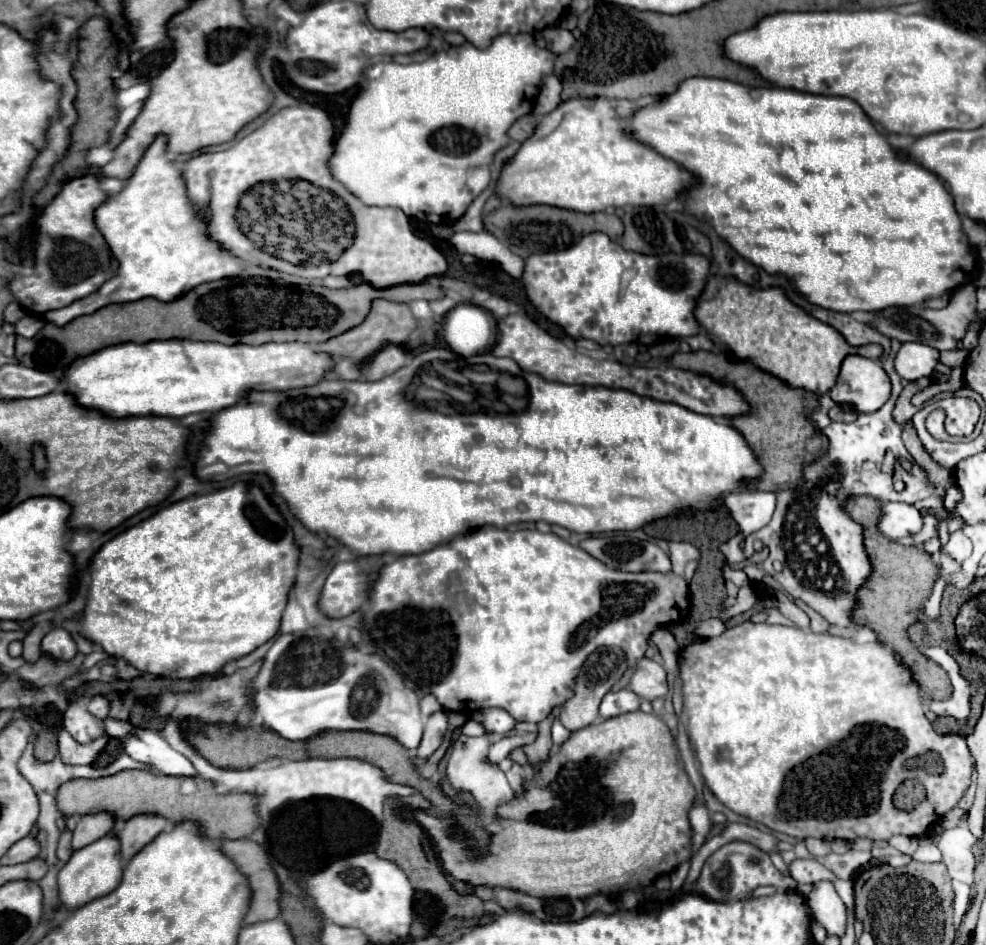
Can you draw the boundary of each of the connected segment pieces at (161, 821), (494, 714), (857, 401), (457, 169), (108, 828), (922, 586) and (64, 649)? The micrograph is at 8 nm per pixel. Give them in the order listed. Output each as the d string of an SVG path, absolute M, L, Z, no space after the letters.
M136 814L130 820L124 820L118 828L118 836L122 842L120 848L122 856L126 860L132 858L166 828L168 828L168 820L158 814Z
M488 708L488 710L480 710L478 712L478 722L484 726L486 732L494 732L494 734L508 734L514 730L514 718L500 708Z
M848 356L842 362L838 382L830 390L836 404L852 406L858 412L876 412L890 398L890 378L882 366L864 356Z
M502 34L492 40L492 44L486 50L480 50L472 46L470 42L464 42L462 46L454 46L450 50L436 52L426 62L412 62L412 64L398 64L398 62L378 62L370 66L364 74L360 94L356 96L352 104L352 112L348 116L348 124L342 130L342 134L336 138L336 152L330 160L330 168L336 180L340 180L356 198L360 198L368 206L392 206L400 208L406 216L426 222L426 224L454 224L466 208L472 204L472 200L486 190L490 184L490 162L498 150L502 150L508 144L508 128L524 114L532 112L536 98L540 94L542 78L546 74L552 74L552 66L556 62L556 54L548 48L538 48L534 44L532 34Z
M94 812L94 814L84 814L76 828L74 828L74 838L72 838L72 848L80 850L98 838L110 834L114 830L116 816L110 812Z
M852 496L846 504L846 512L864 526L864 538L866 538L866 550L870 554L870 560L874 564L874 572L866 586L858 592L860 608L854 612L854 620L872 628L880 642L894 650L904 664L908 664L914 672L916 682L920 684L926 698L932 700L946 700L952 696L952 682L948 674L930 658L926 658L908 638L908 626L912 626L918 620L918 614L924 610L926 600L932 594L932 586L936 578L940 576L940 564L934 562L932 554L924 552L918 546L902 546L898 542L892 542L884 538L878 530L880 522L880 500L872 496Z
M56 626L44 636L42 652L48 652L50 656L60 658L60 660L72 660L76 654L76 642L72 640L68 630Z

